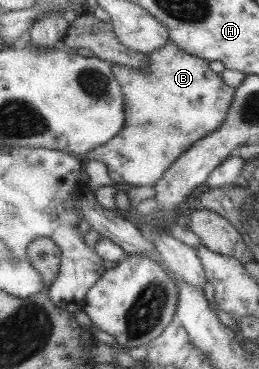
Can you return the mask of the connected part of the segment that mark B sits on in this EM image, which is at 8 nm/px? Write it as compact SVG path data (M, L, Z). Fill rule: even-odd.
M170 40L146 55L148 55L146 70L111 63L111 71L124 97L124 127L116 137L100 146L94 146L92 150L87 150L83 157L83 160L102 162L107 168L109 178L118 188L130 185L147 187L154 185L172 162L190 148L193 142L219 130L234 94L234 87L224 84L220 73L213 72L208 67L207 60L185 53Z

